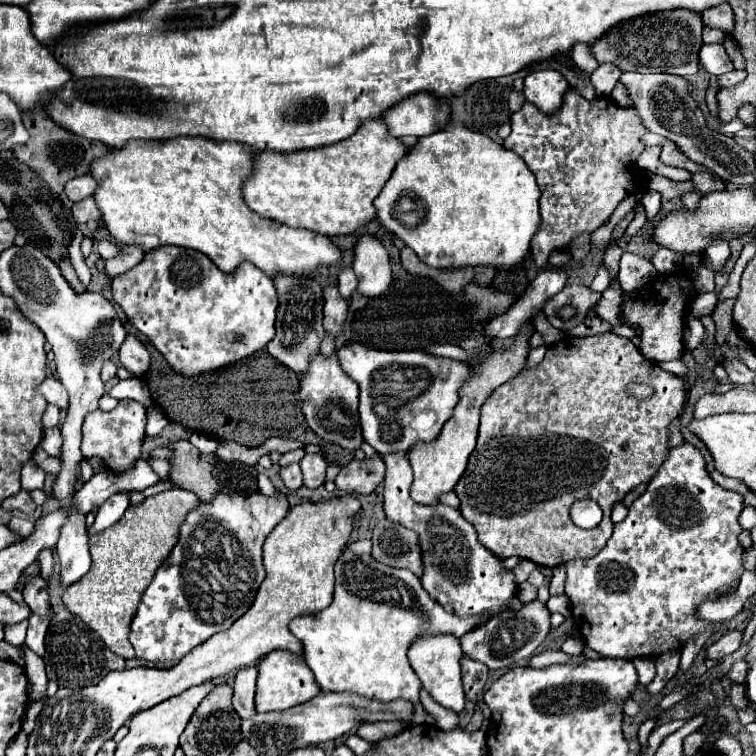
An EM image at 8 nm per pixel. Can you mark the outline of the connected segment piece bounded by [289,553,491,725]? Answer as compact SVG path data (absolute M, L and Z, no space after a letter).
M345 553L339 557L335 565L337 573L337 587L333 601L327 609L313 613L313 615L301 615L295 617L289 623L291 633L303 641L305 647L305 661L309 669L313 671L321 693L355 693L361 697L369 697L381 703L389 703L395 699L411 701L413 705L413 715L411 715L411 725L425 725L425 709L419 701L419 689L421 683L417 681L409 661L407 661L407 651L413 641L417 641L421 635L455 635L461 637L465 635L471 625L478 625L491 617L489 613L473 615L471 619L465 616L449 615L445 609L425 593L425 589L419 583L419 577L413 575L407 569L395 569L377 563L371 555L351 555Z

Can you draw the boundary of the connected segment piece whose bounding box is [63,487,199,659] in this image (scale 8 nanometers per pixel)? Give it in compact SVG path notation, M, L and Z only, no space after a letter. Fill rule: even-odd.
M181 487L145 497L141 505L131 505L121 521L89 539L93 565L81 581L63 593L67 609L81 617L105 645L123 659L135 657L133 645L129 645L129 621L133 621L133 613L137 613L137 601L145 585L153 579L153 573L161 567L161 561L169 557L169 549L177 543L181 521L185 521L187 513L197 509L197 505L199 499Z

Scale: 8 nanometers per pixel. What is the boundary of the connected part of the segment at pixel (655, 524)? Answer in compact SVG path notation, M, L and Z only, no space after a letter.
M683 443L679 447L675 447L665 465L661 465L661 469L657 471L657 475L653 477L653 481L649 481L647 485L647 491L629 507L629 515L615 525L613 529L613 535L609 539L609 543L591 559L575 559L575 561L567 561L565 563L565 569L567 569L567 581L565 581L565 595L571 599L571 613L573 613L573 621L575 621L575 627L579 631L579 635L585 639L587 647L591 647L593 651L601 653L603 657L611 657L611 659L627 659L627 661L633 661L637 657L659 657L659 655L665 655L665 653L679 653L689 641L693 641L699 633L703 633L707 627L713 629L713 635L721 635L725 631L733 631L737 629L739 625L743 625L749 617L749 611L743 609L739 611L733 619L725 619L725 621L705 621L705 619L699 619L697 615L697 607L707 601L711 595L715 593L727 593L729 589L733 589L735 585L739 585L739 579L743 575L743 549L741 549L741 543L739 543L739 535L741 535L741 525L739 525L739 513L743 511L745 507L745 501L743 501L743 495L735 493L735 491L729 491L729 489L721 489L721 485L717 485L711 477L709 477L709 471L707 471L707 463L705 463L705 457L701 455L701 451L695 447L695 445L689 445L689 443Z

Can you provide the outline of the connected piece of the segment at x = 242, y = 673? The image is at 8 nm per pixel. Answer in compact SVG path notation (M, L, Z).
M243 667L235 675L235 693L233 693L233 707L245 719L255 713L253 695L255 695L255 681L257 681L257 667Z

